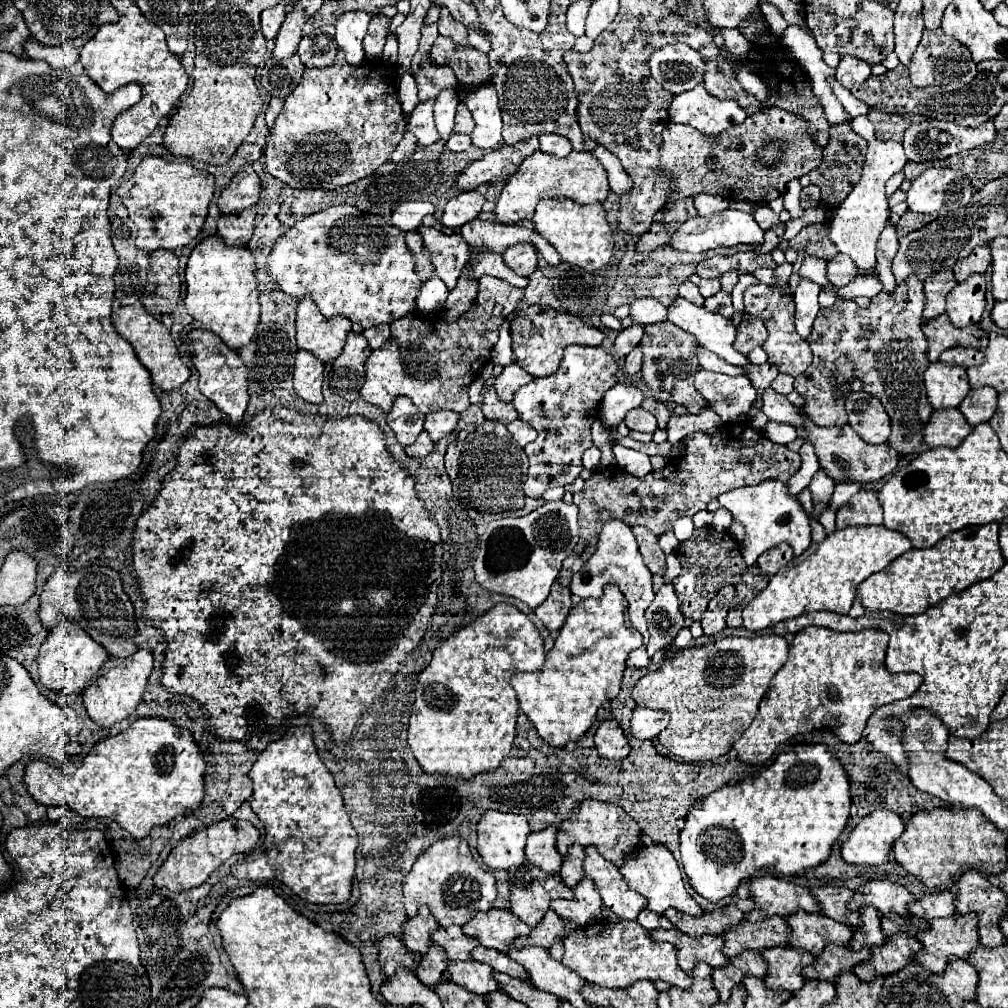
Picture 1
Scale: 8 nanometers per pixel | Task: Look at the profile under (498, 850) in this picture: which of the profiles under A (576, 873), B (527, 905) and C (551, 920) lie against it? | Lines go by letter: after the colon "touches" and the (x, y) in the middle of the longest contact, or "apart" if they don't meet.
A: apart
B: touches (518, 867)
C: apart

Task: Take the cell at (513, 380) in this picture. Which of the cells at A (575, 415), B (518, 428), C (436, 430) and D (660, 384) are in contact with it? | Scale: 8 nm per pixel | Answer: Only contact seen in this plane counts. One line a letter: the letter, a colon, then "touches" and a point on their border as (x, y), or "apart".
A: touches (519, 388)
B: apart
C: apart
D: apart

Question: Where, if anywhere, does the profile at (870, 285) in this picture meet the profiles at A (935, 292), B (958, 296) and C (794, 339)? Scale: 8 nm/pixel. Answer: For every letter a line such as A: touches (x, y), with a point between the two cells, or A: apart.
A: apart
B: apart
C: apart

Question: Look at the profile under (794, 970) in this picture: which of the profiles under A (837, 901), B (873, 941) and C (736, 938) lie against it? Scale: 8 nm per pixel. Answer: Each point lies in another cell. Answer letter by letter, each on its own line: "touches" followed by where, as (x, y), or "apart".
A: apart
B: apart
C: touches (774, 946)

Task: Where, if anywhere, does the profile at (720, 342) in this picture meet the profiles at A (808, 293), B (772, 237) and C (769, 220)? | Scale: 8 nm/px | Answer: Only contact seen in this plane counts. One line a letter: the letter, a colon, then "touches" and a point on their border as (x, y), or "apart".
A: apart
B: apart
C: apart

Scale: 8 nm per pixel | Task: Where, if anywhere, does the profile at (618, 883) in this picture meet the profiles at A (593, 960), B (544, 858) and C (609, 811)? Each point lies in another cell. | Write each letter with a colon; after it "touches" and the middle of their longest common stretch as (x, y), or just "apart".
A: touches (627, 920)
B: apart
C: touches (603, 855)

